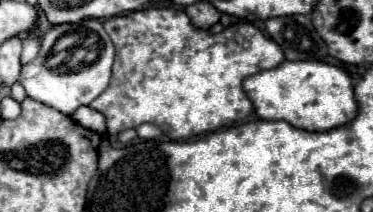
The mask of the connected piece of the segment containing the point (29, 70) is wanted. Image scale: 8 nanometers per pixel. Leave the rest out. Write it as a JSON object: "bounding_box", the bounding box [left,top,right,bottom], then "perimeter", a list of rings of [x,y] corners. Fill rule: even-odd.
{"bounding_box":[20,20,114,116],"perimeter":[[[82,20],[76,24],[56,24],[44,38],[40,54],[22,66],[20,84],[26,94],[66,116],[74,114],[80,106],[88,106],[98,98],[110,82],[114,62],[114,44],[100,20]]]}

